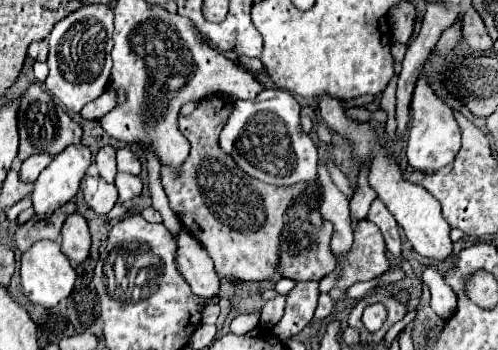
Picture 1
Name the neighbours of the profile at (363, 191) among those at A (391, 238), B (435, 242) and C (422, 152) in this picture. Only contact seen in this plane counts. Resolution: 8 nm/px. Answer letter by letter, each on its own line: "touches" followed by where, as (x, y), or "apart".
A: touches (370, 207)
B: touches (370, 184)
C: apart

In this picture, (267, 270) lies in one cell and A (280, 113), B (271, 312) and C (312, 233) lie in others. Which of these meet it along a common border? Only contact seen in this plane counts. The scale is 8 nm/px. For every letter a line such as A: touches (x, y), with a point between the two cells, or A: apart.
A: touches (238, 165)
B: apart
C: touches (279, 249)

